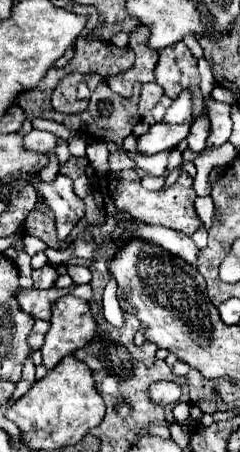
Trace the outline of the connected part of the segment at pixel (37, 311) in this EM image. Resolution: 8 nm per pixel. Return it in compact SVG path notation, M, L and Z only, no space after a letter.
M19 288L17 292L17 302L21 304L23 312L29 312L37 320L49 320L51 318L51 306L57 298L69 294L71 288L67 290L57 290L57 288L47 288L47 290L37 290L37 288Z

